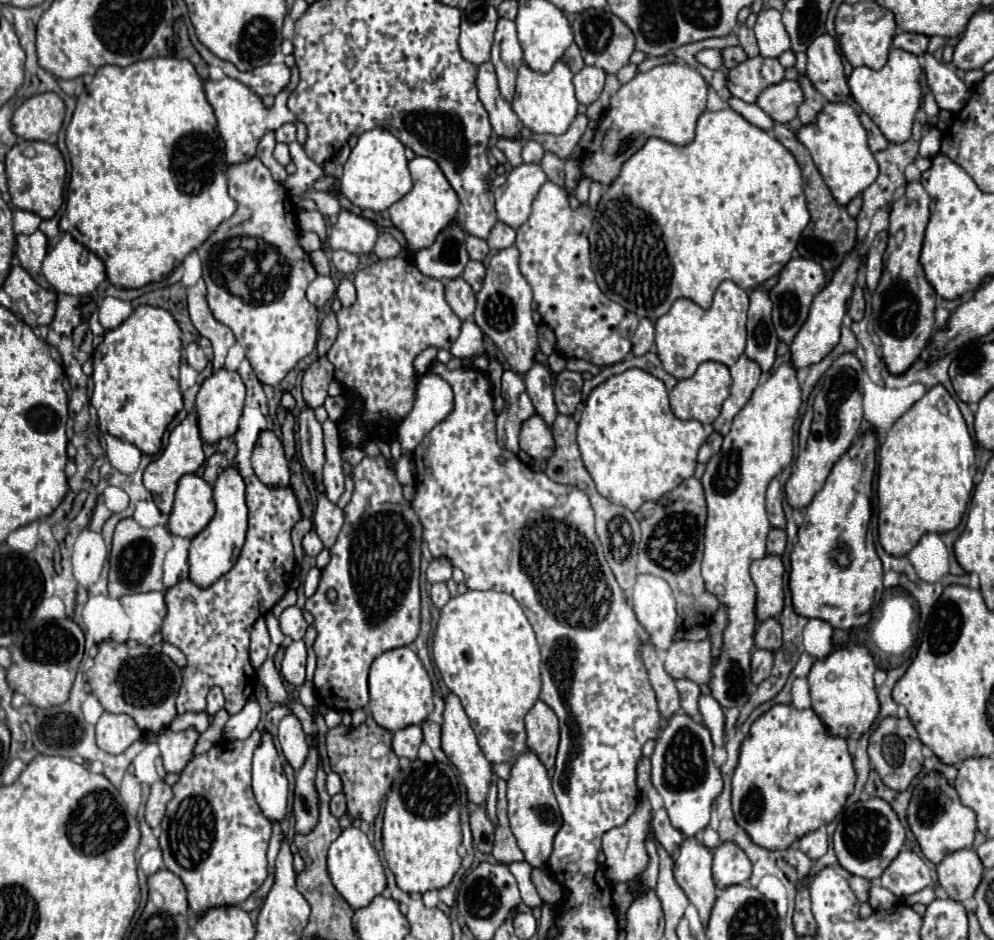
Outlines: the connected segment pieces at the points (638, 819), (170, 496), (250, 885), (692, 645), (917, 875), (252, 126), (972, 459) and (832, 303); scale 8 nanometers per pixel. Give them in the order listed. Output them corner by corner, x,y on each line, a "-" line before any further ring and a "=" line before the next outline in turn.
640,800
636,812
626,820
624,826
620,828
612,828
602,836
602,848
606,854
606,864
604,864
604,872
608,876
608,880
612,882
630,882
632,878
640,876
650,858
646,852
646,838
650,832
650,820
652,820
652,808
650,808
650,800
=
188,416
182,424
178,424
172,434
170,434
170,442
164,448
164,452
160,454
158,460
150,462
144,470
144,486
148,488
148,492
152,492
152,498
158,506
158,510
162,514
170,514
172,512
172,502
174,502
174,492
176,492
176,484
184,474
192,474
196,472
202,464
204,464
204,452
202,452
202,440
198,434
198,424
196,424
196,416
=
252,732
246,740
220,740
208,752
198,754
182,770
180,780
172,786
174,798
168,802
166,816
162,820
160,848
164,852
164,862
170,872
174,872
188,890
188,904
194,916
204,914
210,906
234,906
244,902
252,892
256,892
268,876
266,850
272,834
270,820
262,814
252,786
252,752
260,744
260,732
=
710,640
674,642
666,652
664,668
674,680
686,678
696,684
710,684
710,670
712,670
710,650
712,650
=
902,850
882,872
880,884
898,898
904,898
930,886
932,872
918,854
914,854
912,850
=
294,66
292,68
292,82
276,96
276,102
274,102
272,108
264,108
262,100
254,92
248,92
248,88
244,88
244,84
240,84
234,78
222,78
218,82
208,80
204,84
206,98
212,104
216,120
218,120
218,132
220,132
224,144
226,144
226,162
228,164
236,164
236,162
244,162
244,160
254,158
256,156
256,146
258,146
260,138
268,130
276,130
276,128
280,128
286,122
294,122
296,124
296,128
298,128
298,142
304,144
306,128
304,128
304,124
300,124
296,120
296,116
292,116
292,112
288,112
288,106
286,106
286,98
294,90
296,82
298,82
298,68
=
936,384
932,386
904,416
900,416
892,428
888,430
882,446
880,446
880,466
878,466
878,508
880,508
880,514
878,514
878,538
880,538
880,544
884,546
884,550
892,556
904,556
908,554
916,544
918,540
922,538
922,534
928,534
928,532
948,532
948,530
954,530
960,520
962,520
962,514
966,512
966,506
970,502
970,492
974,488
974,478
976,474
976,456
974,456
974,442
972,442
972,436
966,428
966,422
964,422
964,416
958,408
958,404
954,402
954,398
948,394
948,390
942,386
942,384
=
852,250
844,256
842,264
836,268
832,280
824,286
824,290
820,290
810,306
810,314
808,320
804,322
804,326
800,328
800,332
796,334
790,352
792,352
792,364
796,364
796,368
804,368
804,366
812,366
816,362
820,362
840,340
840,326
842,326
842,318
846,314
848,308
848,300
852,296
852,284
856,284
856,276
858,276
858,268
862,266
862,256
858,254
858,250

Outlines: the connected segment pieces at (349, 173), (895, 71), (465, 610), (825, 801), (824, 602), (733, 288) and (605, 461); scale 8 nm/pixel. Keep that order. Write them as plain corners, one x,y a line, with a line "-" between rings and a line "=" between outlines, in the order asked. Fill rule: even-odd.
372,128
358,136
356,146
352,148
342,174
342,194
360,208
374,212
388,210
404,194
412,190
412,178
408,170
408,160
404,156
404,144
384,128
=
892,48
882,70
870,70
868,66
860,66
854,68
854,72
848,78
850,94
858,102
860,110
864,110
882,130
882,134
894,144
902,144
912,134
914,114
922,102
920,76
922,76
922,66
918,62
918,56
900,48
=
494,590
458,594
440,610
432,654
444,684
460,698
486,760
512,764
526,750
524,716
540,694
540,650
520,604
=
776,704
754,720
748,738
742,742
740,760
732,776
732,810
736,822
758,846
782,850
792,846
806,832
832,822
846,804
848,794
854,792
854,782
856,772
846,738
832,736
812,708
798,710
788,704
=
866,432
840,456
824,488
806,508
806,522
798,528
798,544
790,556
790,592
796,612
806,618
828,620
834,628
864,626
870,620
870,608
880,602
884,591
883,566
868,527
876,446
878,434
=
722,282
714,294
714,302
708,310
700,308
688,298
678,298
672,308
654,323
655,348
664,370
674,378
690,378
696,368
706,362
722,362
732,366
744,352
746,340
746,312
748,294
734,282
=
630,368
622,374
610,376
606,382
594,388
578,422
580,454
596,484
596,490
612,504
626,506
632,512
636,512
648,500
658,500
666,492
674,490
682,480
690,478
696,468
696,454
706,438
708,436
698,420
680,420
672,414
664,382
640,368

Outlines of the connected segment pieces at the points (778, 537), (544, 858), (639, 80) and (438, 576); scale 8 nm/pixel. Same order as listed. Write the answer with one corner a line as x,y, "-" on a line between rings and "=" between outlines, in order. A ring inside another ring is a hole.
772,528
768,534
768,554
782,556
786,548
786,532
780,528
=
524,752
512,766
508,780
508,818
518,848
524,852
524,860
534,868
544,870
544,862
548,862
552,854
552,840
560,830
560,808
556,804
546,768
532,752
=
682,62
654,66
648,72
636,74
628,84
610,98
606,116
598,122
596,136
582,160
584,176
608,186
620,172
620,164
644,146
644,140
656,136
672,144
690,144
698,116
706,110
708,84
700,72
=
434,558
426,570
426,578
430,584
450,580
452,578
452,562
448,558

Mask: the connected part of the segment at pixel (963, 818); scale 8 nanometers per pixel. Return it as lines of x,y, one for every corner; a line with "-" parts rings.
932,770
922,780
918,780
912,790
912,800
908,806
908,826
914,832
924,856
930,862
940,864
946,854
972,846
976,836
976,814
960,802
958,792
948,784
948,780
940,772

